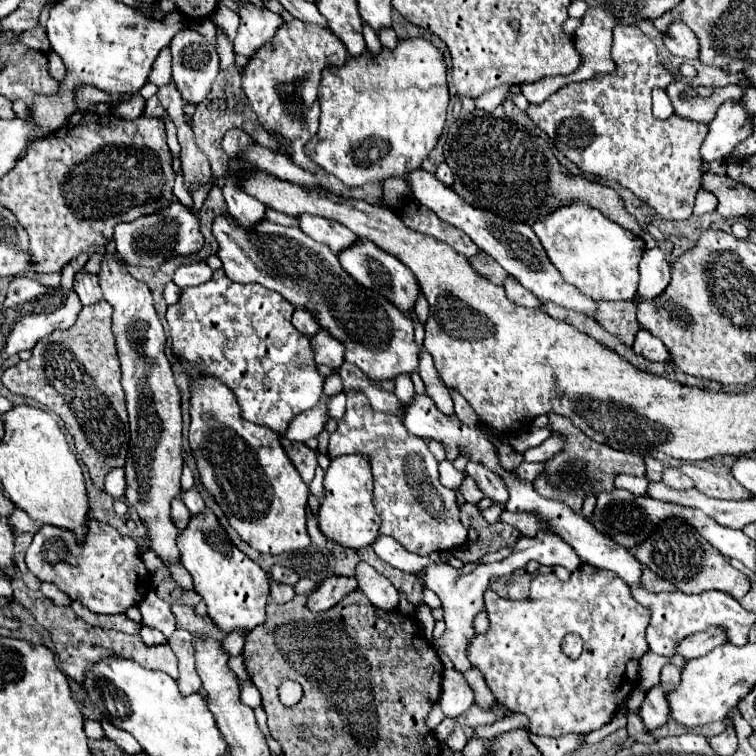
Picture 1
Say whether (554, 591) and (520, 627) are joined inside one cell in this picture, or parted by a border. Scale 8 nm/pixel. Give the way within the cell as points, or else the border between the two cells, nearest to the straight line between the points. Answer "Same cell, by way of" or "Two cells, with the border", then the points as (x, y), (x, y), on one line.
Same cell, by way of (538, 606)

